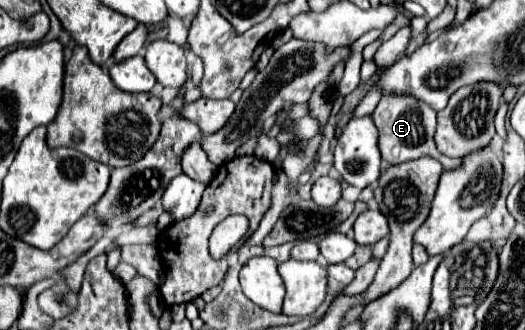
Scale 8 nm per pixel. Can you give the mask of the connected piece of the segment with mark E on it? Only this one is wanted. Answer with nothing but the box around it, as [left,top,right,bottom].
[371,98,443,164]

